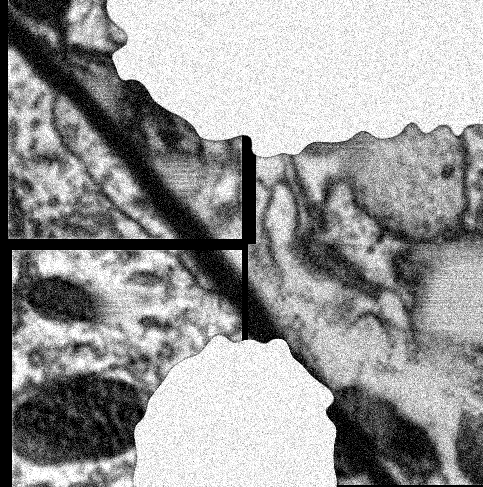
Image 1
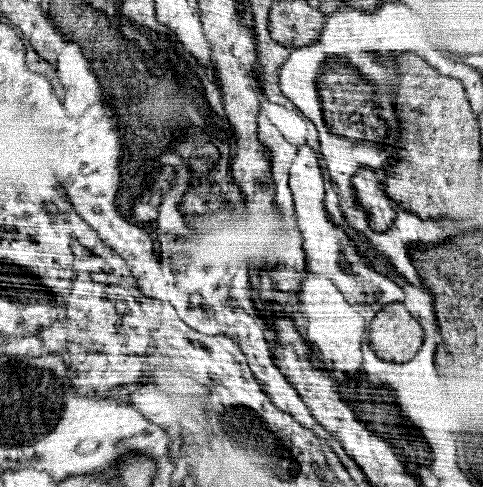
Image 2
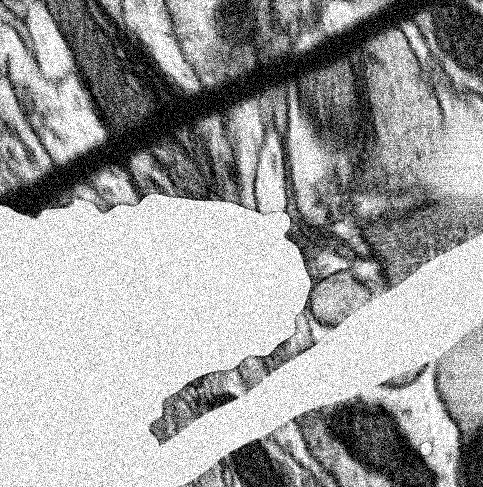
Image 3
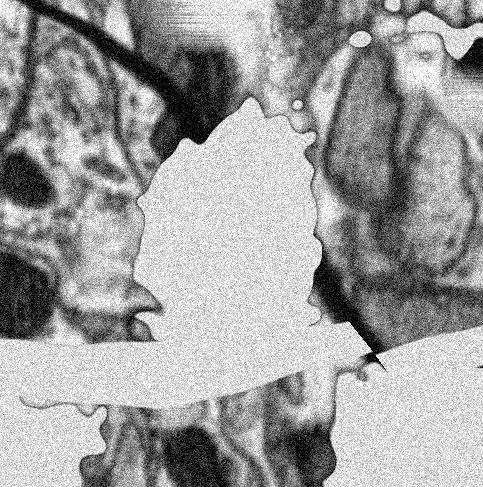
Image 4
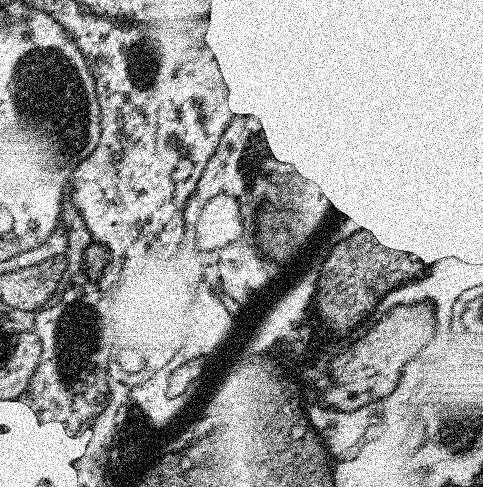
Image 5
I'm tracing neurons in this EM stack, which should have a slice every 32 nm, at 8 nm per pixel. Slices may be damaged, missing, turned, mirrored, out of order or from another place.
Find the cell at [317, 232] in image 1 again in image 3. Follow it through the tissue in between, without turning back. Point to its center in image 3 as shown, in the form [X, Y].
[334, 197]

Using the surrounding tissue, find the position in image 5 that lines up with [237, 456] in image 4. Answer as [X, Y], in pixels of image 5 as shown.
[103, 376]

